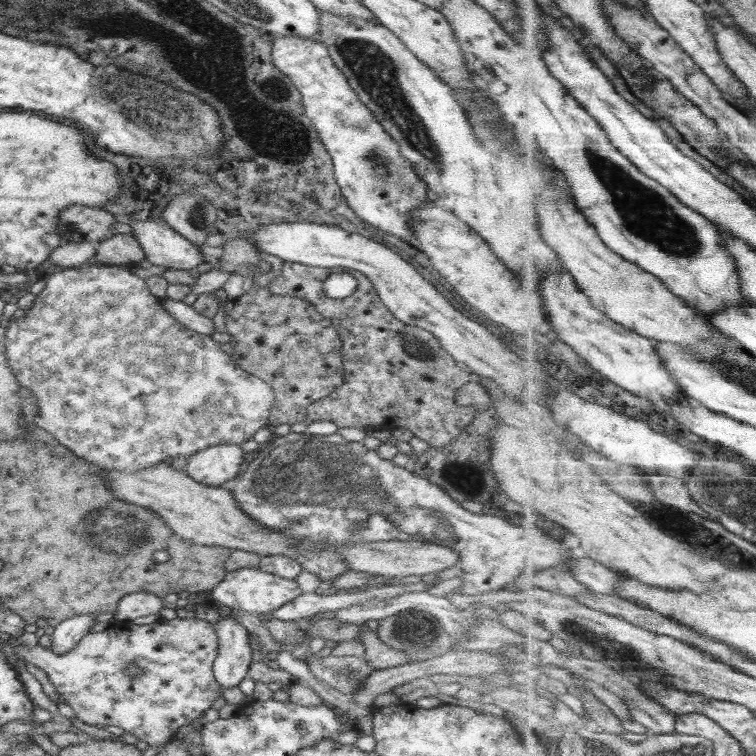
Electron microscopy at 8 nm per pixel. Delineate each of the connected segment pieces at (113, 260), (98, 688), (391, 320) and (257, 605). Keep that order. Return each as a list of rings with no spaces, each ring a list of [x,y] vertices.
[[[130,233],[115,234],[96,245],[95,260],[99,265],[134,266],[144,259],[142,246]]]
[[[177,617],[147,626],[124,621],[124,628],[99,627],[64,655],[40,645],[26,648],[19,644],[13,651],[18,655],[11,658],[21,658],[46,672],[78,720],[92,726],[120,726],[138,741],[161,747],[181,726],[198,720],[222,696],[224,688],[213,674],[217,649],[217,635],[211,624],[197,618]]]
[[[284,261],[282,274],[273,278],[267,286],[272,294],[302,298],[310,302],[318,314],[332,322],[332,326],[337,330],[342,341],[341,356],[345,380],[332,394],[310,404],[307,407],[307,416],[313,421],[333,422],[339,428],[364,429],[372,426],[377,429],[387,428],[391,431],[406,428],[414,436],[427,441],[430,446],[436,448],[456,442],[458,434],[462,434],[462,430],[466,430],[472,424],[477,409],[463,408],[454,401],[454,396],[458,388],[472,381],[474,374],[444,351],[438,339],[431,332],[398,320],[380,301],[374,285],[366,275],[362,275],[362,272],[352,272],[352,276],[358,281],[352,296],[342,299],[326,296],[323,288],[324,279],[334,271]]]
[[[256,567],[227,571],[222,582],[218,582],[218,586],[214,586],[212,600],[217,605],[228,609],[232,607],[248,613],[268,616],[270,612],[285,606],[302,594],[303,591],[295,580],[282,578]]]

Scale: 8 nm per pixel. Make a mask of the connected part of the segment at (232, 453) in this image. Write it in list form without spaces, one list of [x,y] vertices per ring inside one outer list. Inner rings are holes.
[[[240,445],[208,446],[187,458],[185,473],[203,485],[220,487],[238,475],[244,453]]]

